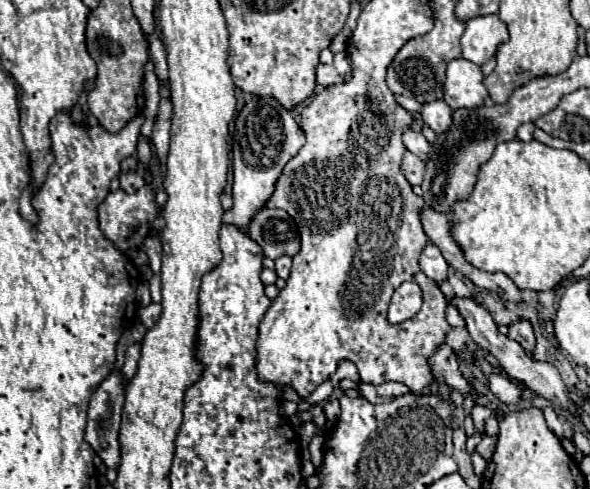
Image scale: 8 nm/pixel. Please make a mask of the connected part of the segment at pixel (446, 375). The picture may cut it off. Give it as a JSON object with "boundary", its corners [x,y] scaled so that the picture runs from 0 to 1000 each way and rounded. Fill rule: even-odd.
{"boundary":[[[747,703],[744,712],[737,712],[737,720],[727,728],[724,740],[731,744],[731,765],[737,769],[741,785],[754,785],[754,789],[781,802],[781,810],[785,810],[785,836],[790,845],[786,877],[790,890],[798,892],[805,883],[798,855],[805,818],[795,806],[795,798],[798,798],[795,781],[785,773],[781,757],[778,757],[778,728],[775,728],[775,720],[764,708]]]}

